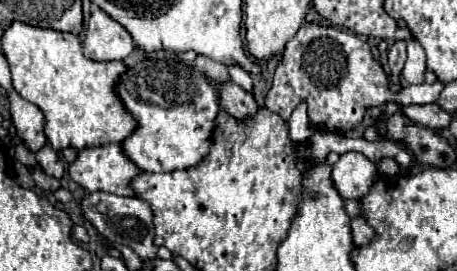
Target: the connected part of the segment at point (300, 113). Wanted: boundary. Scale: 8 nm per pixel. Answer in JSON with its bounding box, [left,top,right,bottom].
[289,102,315,144]

